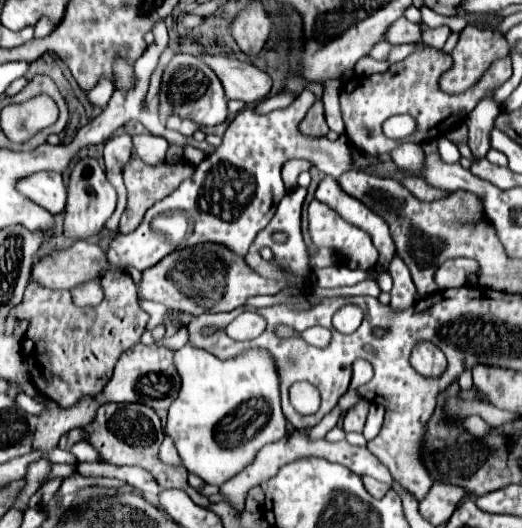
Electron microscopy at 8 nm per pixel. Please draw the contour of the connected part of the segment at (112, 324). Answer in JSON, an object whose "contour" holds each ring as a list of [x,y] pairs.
{"contour":[[[127,272],[105,274],[101,288],[105,294],[101,306],[77,308],[69,290],[51,290],[33,280],[25,290],[21,306],[17,306],[19,320],[29,322],[21,352],[29,364],[31,382],[61,408],[71,408],[85,396],[95,398],[101,394],[113,376],[119,356],[141,340],[147,326],[149,314],[141,310],[135,284]]]}

